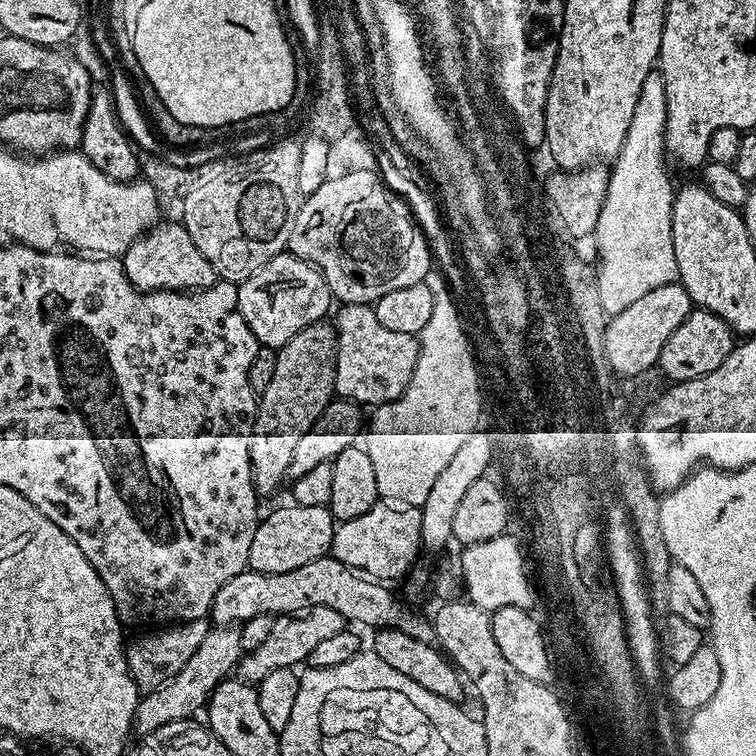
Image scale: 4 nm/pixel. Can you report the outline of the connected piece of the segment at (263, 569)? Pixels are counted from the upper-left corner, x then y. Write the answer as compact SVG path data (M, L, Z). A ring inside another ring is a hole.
M289 503L267 513L257 524L250 544L249 569L258 573L286 573L316 561L331 551L335 525L335 516L328 507Z

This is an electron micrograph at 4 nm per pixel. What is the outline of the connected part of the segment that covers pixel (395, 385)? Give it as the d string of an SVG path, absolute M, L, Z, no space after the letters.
M345 304L334 318L337 334L336 386L337 397L351 400L361 406L379 406L399 400L400 395L410 386L416 363L420 357L420 341L410 334L398 334L398 330L386 330L378 322L375 307L370 304Z

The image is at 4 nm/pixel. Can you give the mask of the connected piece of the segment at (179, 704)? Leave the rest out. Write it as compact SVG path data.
M232 626L211 628L201 646L177 674L158 689L147 692L141 697L135 708L133 720L135 733L143 736L146 733L152 733L159 726L166 725L168 722L193 717L196 710L200 709L201 711L207 705L207 700L213 689L233 673L233 670L239 665L243 653L239 629Z

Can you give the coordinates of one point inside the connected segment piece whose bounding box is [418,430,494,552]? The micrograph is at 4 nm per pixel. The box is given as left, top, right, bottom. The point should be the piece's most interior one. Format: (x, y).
(436, 515)

